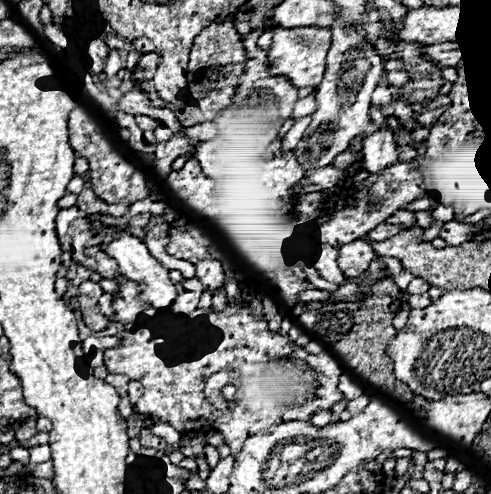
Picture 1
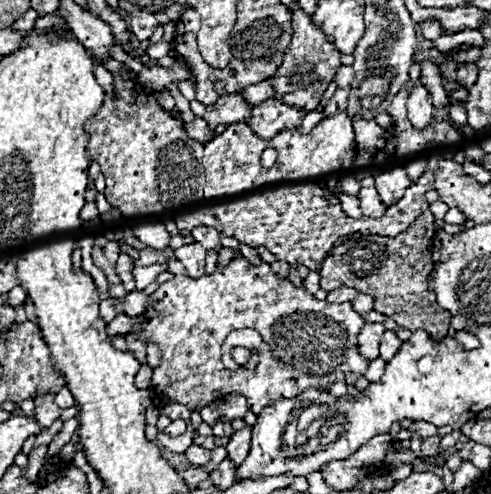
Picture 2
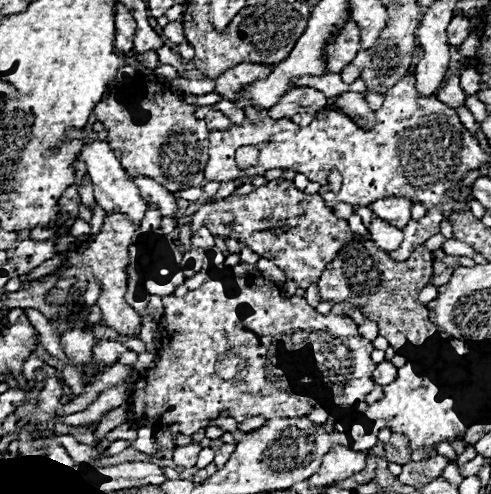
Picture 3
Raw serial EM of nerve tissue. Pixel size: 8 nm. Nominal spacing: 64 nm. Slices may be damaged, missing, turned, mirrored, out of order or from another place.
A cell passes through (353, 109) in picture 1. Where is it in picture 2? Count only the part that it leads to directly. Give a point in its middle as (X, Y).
(382, 60)

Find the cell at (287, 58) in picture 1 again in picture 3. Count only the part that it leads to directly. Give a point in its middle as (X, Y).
(367, 12)

